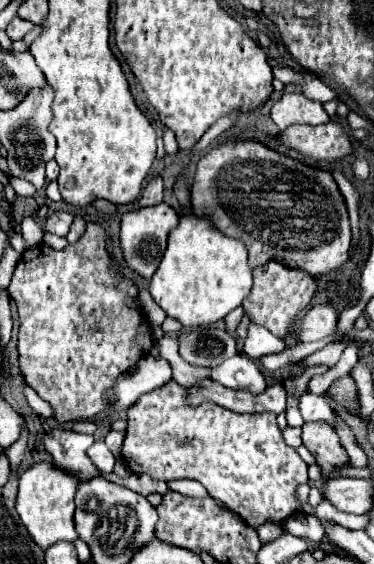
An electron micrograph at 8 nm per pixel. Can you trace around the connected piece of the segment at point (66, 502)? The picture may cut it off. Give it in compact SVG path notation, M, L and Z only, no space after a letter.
M40 462L30 466L20 476L18 486L18 500L16 510L32 536L32 540L42 548L50 548L56 542L74 542L78 538L74 530L74 494L76 494L78 482L72 480L66 472L60 472L58 468L52 468L50 462Z

